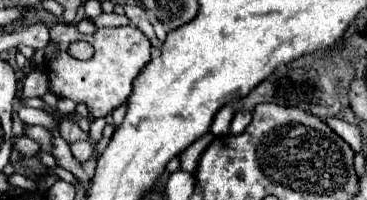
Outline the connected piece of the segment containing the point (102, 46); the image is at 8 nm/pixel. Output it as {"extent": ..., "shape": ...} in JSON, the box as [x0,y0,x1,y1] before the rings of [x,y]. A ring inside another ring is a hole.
{"extent":[48,24,150,118],"shape":[[[54,24],[50,28],[52,42],[58,44],[60,52],[54,62],[48,64],[48,76],[50,76],[50,92],[62,98],[70,98],[74,102],[84,102],[88,110],[100,118],[112,112],[114,108],[122,106],[130,92],[132,82],[136,74],[150,62],[150,40],[134,26],[120,26],[120,28],[100,28],[96,34],[80,34],[74,24]],[[86,40],[94,46],[94,56],[86,62],[76,60],[68,54],[68,46],[72,42]]]}

